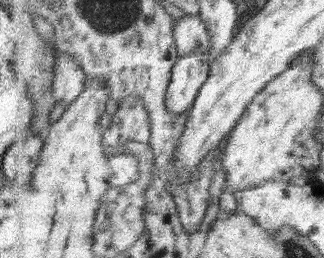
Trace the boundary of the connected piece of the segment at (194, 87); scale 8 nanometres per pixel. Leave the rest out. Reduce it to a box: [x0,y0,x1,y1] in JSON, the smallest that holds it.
[166,52,212,114]

